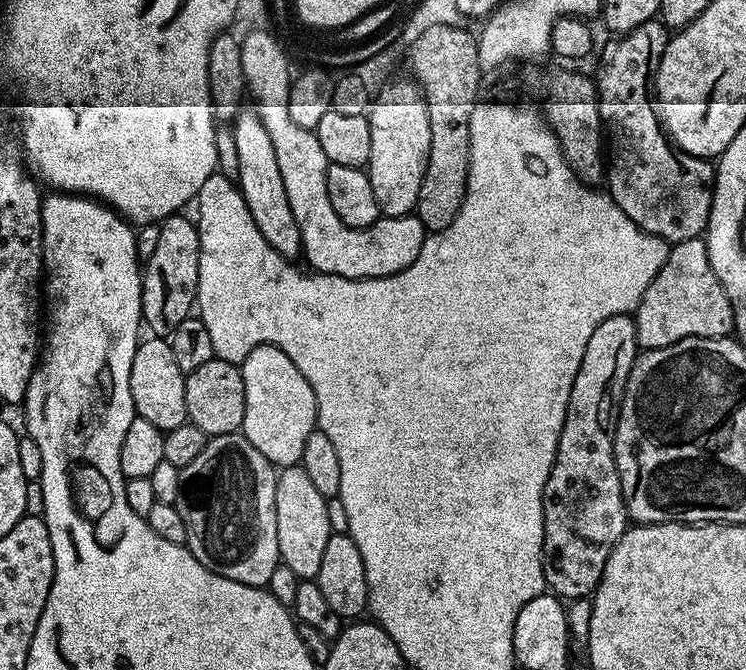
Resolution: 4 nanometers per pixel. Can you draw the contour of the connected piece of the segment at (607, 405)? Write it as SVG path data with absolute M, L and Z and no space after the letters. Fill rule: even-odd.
M631 315L606 318L586 342L586 354L570 390L556 461L544 487L544 584L565 602L591 597L606 558L630 527L614 458L614 434L618 406L624 401L624 387L639 348Z

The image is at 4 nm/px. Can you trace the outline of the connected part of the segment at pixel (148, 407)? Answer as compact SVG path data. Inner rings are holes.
M164 338L141 339L136 346L134 362L130 366L130 394L134 398L137 416L154 422L162 431L169 432L186 423L186 373L174 362L172 345Z

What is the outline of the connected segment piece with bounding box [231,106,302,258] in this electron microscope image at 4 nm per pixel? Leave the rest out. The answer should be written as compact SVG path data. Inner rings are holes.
M241 107L231 129L238 148L238 158L234 162L234 179L250 210L250 218L254 218L258 230L262 230L262 236L280 254L289 258L299 257L302 252L302 234L298 230L298 222L294 222L294 213L286 198L286 186L282 183L282 174L278 170L274 142L270 142L270 134L266 131L266 126L262 126L262 118L256 113L255 107Z

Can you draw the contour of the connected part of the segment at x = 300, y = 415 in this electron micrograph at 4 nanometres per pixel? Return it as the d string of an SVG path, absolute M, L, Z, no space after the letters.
M253 344L239 370L246 394L243 436L277 469L299 464L302 450L306 450L306 438L318 428L316 399L310 382L302 378L302 370L278 346L269 344Z

